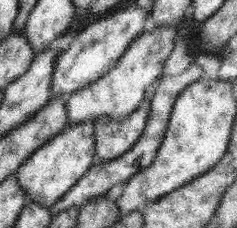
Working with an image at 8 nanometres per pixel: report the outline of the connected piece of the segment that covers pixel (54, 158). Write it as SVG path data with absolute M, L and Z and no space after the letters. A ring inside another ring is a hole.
M95 120L67 126L38 149L20 166L16 177L26 191L26 198L42 207L51 207L72 188L96 160Z

